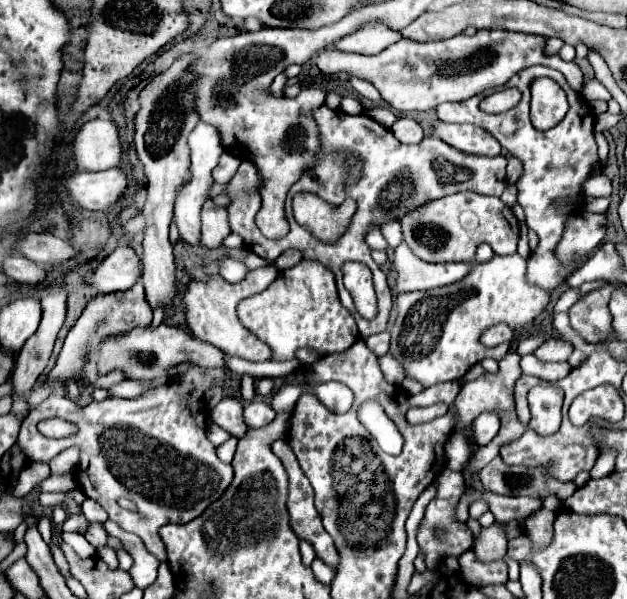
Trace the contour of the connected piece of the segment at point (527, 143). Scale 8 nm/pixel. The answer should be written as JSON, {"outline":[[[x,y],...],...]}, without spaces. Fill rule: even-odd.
{"outline":[[[530,66],[528,70],[522,70],[520,74],[512,77],[506,84],[506,87],[516,87],[522,92],[522,100],[518,102],[516,108],[502,112],[502,114],[484,114],[478,108],[478,102],[482,100],[482,96],[488,96],[498,90],[493,88],[485,91],[483,94],[476,94],[464,102],[452,102],[452,104],[440,104],[436,108],[438,120],[442,122],[454,122],[454,124],[474,124],[480,126],[484,130],[488,130],[504,150],[508,150],[508,154],[512,154],[514,158],[518,158],[524,166],[524,174],[518,180],[516,188],[518,188],[518,204],[522,206],[524,214],[526,214],[526,226],[530,230],[534,230],[538,234],[538,246],[532,252],[532,256],[528,258],[528,270],[526,270],[526,280],[534,286],[540,286],[544,290],[554,290],[556,286],[560,286],[564,282],[564,278],[576,270],[578,266],[582,266],[582,258],[574,260],[572,264],[564,264],[560,262],[560,258],[556,256],[556,246],[564,234],[564,226],[566,222],[578,212],[574,206],[556,206],[556,200],[562,198],[570,198],[570,196],[580,196],[582,194],[582,184],[584,180],[590,178],[592,166],[596,164],[596,144],[594,144],[594,134],[592,134],[592,126],[594,126],[594,114],[590,114],[588,104],[578,96],[576,92],[568,86],[568,82],[564,80],[564,76],[558,70],[552,70],[548,66]],[[536,78],[552,78],[556,80],[562,90],[568,96],[568,104],[570,110],[566,112],[564,120],[550,128],[548,132],[540,132],[530,124],[528,118],[528,100],[530,100],[530,84]]]}

